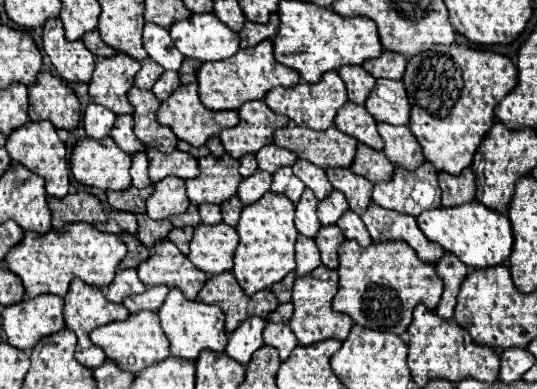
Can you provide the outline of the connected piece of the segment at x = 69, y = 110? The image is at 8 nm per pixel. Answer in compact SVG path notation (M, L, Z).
M39 73L37 83L29 87L31 121L47 119L57 129L75 129L81 121L81 105L75 91L51 73Z

